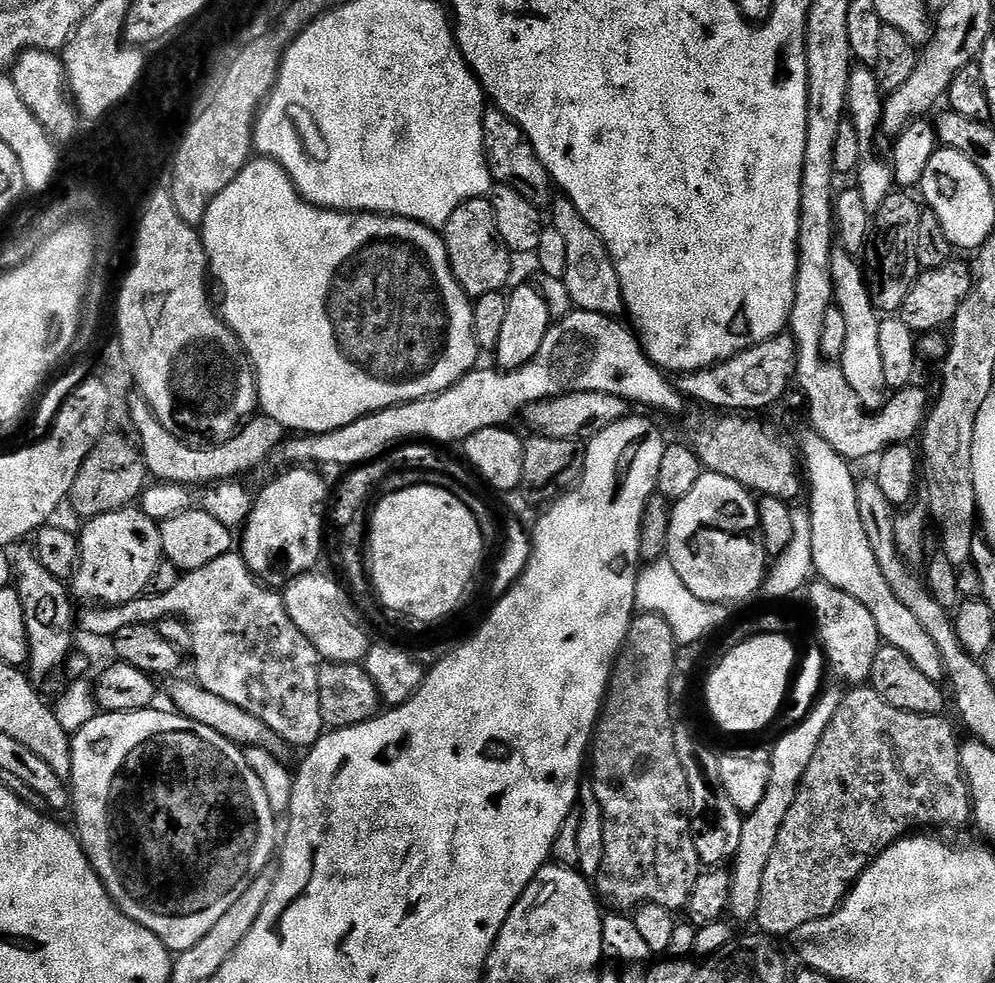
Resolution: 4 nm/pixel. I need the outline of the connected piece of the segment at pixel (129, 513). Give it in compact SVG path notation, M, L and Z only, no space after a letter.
M129 506L119 508L118 511L110 514L93 516L85 524L88 525L85 526L84 532L79 533L80 562L76 565L76 571L70 577L71 595L77 601L99 602L104 606L125 604L134 598L145 595L148 591L150 577L154 575L154 570L158 570L161 560L164 559L159 523L140 511L139 507Z

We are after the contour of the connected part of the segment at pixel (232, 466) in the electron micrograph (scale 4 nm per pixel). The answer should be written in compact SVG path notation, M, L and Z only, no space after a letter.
M133 394L128 400L128 416L140 435L138 447L144 458L144 465L148 468L148 475L153 481L162 484L182 484L193 486L215 486L226 480L235 480L239 472L252 472L259 464L268 460L268 455L281 443L281 429L276 421L263 414L253 415L237 428L235 434L220 444L211 446L193 446L178 439L162 422L158 422L156 415L143 396Z

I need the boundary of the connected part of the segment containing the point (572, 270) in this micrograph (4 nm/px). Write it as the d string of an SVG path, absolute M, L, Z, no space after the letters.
M567 198L553 199L550 205L551 212L551 227L556 228L558 234L562 234L566 241L566 274L563 282L569 301L582 312L619 317L625 311L624 291L620 289L618 270L614 270L614 262L602 238L590 226L590 222L586 222L586 218L578 214L574 204Z

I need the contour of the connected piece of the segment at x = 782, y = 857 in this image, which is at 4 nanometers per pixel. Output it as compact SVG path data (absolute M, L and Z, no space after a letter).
M852 686L844 692L842 706L838 706L838 714L834 714L830 726L826 726L826 734L822 734L822 742L818 742L818 750L806 766L806 774L796 791L794 806L790 806L790 814L786 814L786 822L782 822L782 830L778 830L778 842L774 842L774 854L770 854L770 862L766 866L766 875L762 878L762 898L758 902L758 910L754 921L755 927L761 933L772 938L791 937L806 922L814 922L826 918L830 913L840 907L849 887L856 883L857 878L864 873L870 861L879 856L896 840L915 833L917 830L928 830L931 824L964 824L973 819L972 798L968 784L962 774L960 765L961 741L956 740L956 732L947 720L947 715L927 716L914 714L906 710L898 710L890 706L870 686Z

